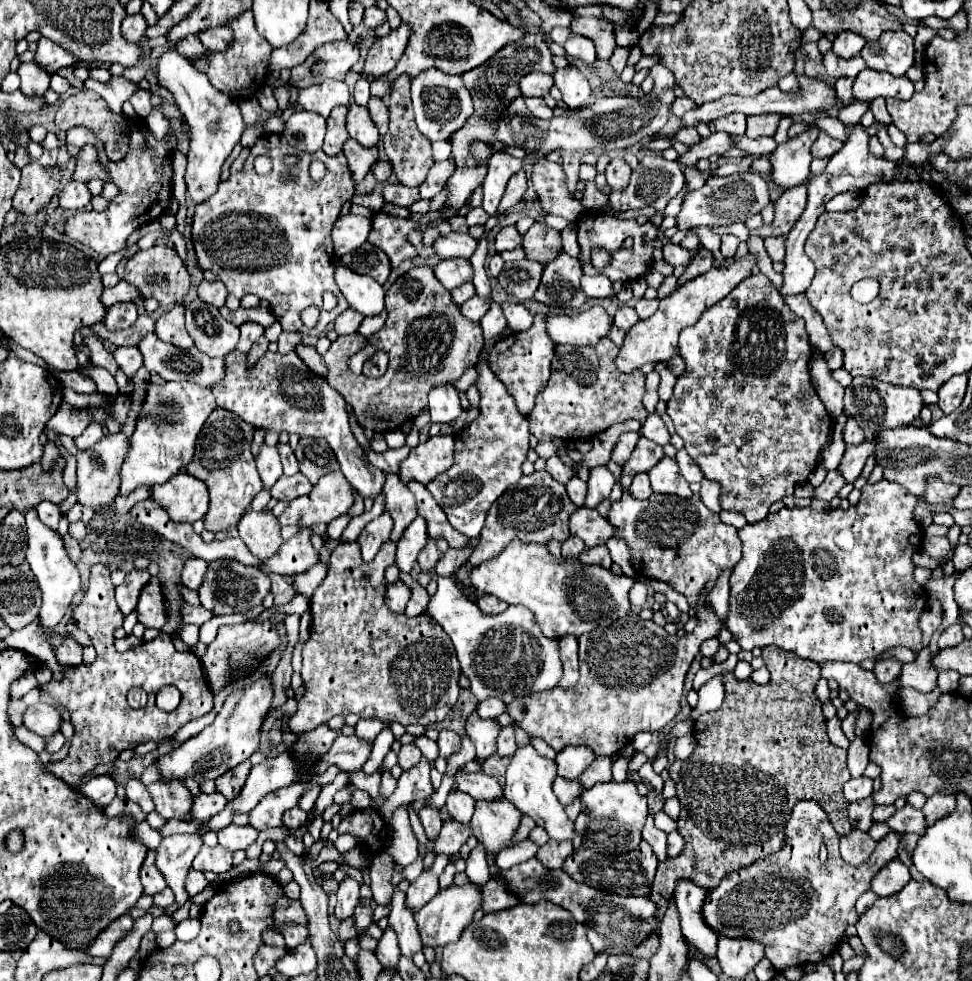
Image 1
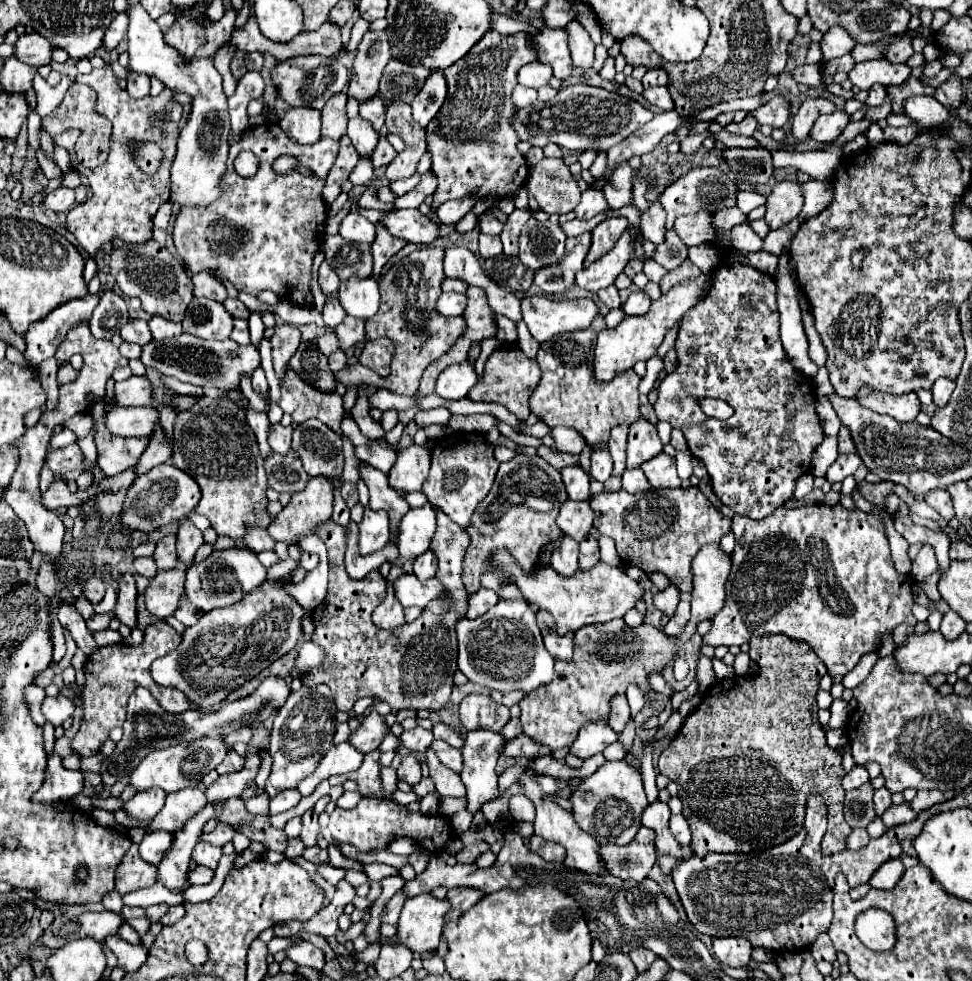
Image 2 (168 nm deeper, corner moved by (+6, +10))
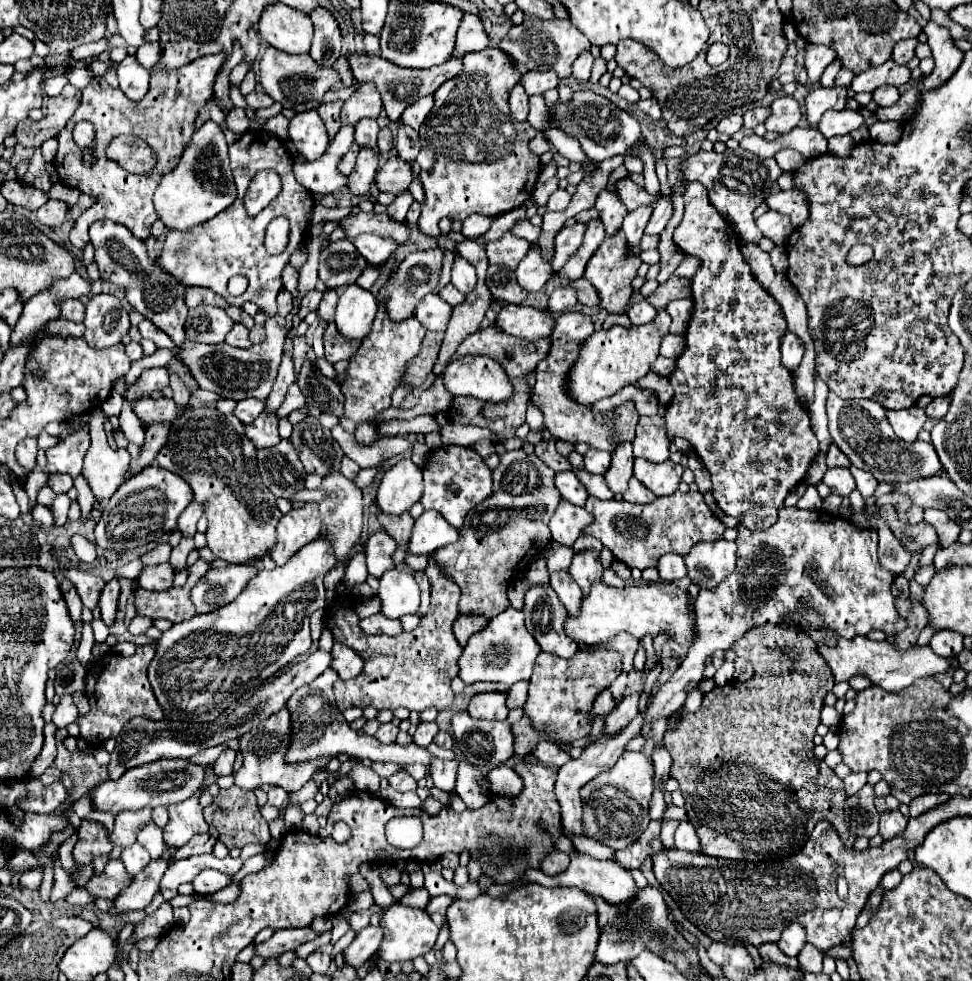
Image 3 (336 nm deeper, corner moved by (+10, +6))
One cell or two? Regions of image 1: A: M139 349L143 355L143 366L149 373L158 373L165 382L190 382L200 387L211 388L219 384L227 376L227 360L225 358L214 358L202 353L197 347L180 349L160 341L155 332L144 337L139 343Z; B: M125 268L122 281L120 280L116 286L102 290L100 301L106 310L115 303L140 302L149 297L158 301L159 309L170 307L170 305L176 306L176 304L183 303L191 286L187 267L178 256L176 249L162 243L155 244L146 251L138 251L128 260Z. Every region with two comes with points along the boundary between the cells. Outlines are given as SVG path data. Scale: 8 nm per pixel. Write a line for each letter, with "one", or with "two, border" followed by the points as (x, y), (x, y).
A: one
B: two, border (123, 280), (136, 290), (141, 300)

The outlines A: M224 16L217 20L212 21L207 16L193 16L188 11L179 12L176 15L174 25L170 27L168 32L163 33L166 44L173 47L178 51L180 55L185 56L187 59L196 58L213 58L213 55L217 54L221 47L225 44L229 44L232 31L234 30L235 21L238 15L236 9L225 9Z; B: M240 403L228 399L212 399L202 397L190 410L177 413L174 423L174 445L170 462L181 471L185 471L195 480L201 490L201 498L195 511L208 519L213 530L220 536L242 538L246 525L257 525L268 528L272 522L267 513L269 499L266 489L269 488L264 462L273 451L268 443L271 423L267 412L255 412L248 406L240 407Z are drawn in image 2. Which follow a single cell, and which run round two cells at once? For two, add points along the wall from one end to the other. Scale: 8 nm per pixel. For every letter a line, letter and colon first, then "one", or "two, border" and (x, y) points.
A: one
B: two, border (244, 407), (245, 419), (255, 436), (259, 454), (264, 460)

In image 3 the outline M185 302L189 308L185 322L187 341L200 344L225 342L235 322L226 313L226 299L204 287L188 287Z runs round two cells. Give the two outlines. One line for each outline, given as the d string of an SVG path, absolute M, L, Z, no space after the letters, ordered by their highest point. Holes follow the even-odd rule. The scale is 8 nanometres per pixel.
M204 287L186 288L185 302L188 308L198 307L198 305L213 305L213 307L221 307L226 310L229 307L226 299Z
M198 305L189 308L185 322L187 341L200 344L218 344L225 342L226 334L235 322L226 310L213 305Z

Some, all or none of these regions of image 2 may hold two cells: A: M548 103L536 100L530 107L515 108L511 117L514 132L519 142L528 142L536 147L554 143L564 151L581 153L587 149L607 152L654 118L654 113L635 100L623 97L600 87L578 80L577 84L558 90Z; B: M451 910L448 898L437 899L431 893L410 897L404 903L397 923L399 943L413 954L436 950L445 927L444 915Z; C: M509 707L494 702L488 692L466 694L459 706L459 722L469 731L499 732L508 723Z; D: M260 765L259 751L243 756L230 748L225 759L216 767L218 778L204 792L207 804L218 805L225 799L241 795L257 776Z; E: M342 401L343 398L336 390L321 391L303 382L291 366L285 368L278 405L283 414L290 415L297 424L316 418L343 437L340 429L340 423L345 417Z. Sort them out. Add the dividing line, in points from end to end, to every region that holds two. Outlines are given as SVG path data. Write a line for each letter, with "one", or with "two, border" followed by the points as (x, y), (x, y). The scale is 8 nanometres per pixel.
A: one
B: one
C: one
D: two, border (245, 756), (245, 760), (239, 770), (219, 775)
E: one

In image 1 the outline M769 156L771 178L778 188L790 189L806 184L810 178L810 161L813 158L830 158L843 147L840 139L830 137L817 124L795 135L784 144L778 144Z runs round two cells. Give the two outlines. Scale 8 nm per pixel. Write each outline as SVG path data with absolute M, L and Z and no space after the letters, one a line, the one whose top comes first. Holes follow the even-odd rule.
M812 123L805 132L777 145L769 159L772 163L771 178L778 188L787 190L809 180L810 161L813 160L811 147L820 131L817 124Z
M820 131L818 138L812 144L811 154L813 158L830 158L834 154L839 153L840 149L843 147L843 142L840 139L830 137L828 133Z

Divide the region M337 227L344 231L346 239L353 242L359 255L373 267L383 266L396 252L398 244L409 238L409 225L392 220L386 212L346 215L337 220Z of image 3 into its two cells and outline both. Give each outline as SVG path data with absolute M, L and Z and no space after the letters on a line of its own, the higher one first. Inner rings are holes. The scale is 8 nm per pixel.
M360 212L356 215L346 215L343 219L337 220L337 227L344 231L346 239L350 242L362 234L394 238L398 244L404 243L409 238L409 225L406 222L399 223L392 220L386 212L382 214Z
M371 234L358 235L353 239L353 245L356 246L359 255L373 267L383 266L398 248L398 242L395 242L394 238Z

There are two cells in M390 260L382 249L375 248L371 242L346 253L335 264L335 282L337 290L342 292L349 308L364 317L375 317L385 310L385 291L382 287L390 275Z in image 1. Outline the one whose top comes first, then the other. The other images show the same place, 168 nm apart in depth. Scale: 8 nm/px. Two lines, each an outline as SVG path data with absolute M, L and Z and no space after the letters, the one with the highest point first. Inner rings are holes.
M366 242L359 249L342 255L338 261L344 264L344 268L350 269L354 273L372 277L372 280L379 282L380 286L386 283L388 275L391 273L388 256L382 249L375 248L371 242Z
M342 262L335 264L337 290L342 292L349 308L364 317L375 317L385 310L385 291L372 277L354 273L344 268Z

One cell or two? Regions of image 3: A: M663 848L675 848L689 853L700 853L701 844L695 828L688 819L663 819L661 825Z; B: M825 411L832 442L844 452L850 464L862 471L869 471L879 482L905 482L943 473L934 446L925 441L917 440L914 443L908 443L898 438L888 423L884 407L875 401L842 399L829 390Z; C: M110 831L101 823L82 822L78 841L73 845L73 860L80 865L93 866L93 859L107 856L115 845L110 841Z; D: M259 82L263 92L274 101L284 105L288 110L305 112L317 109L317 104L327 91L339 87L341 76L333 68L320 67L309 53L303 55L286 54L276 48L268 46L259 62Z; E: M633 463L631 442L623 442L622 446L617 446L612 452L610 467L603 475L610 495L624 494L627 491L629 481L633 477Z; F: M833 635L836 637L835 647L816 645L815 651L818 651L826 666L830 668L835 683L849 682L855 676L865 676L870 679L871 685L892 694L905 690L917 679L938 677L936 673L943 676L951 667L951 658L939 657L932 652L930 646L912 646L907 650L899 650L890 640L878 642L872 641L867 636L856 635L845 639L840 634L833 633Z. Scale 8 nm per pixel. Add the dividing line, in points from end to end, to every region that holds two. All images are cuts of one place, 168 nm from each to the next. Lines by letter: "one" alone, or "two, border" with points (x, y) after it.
A: two, border (681, 820), (674, 832), (675, 847)
B: one
C: one
D: one
E: one
F: one

